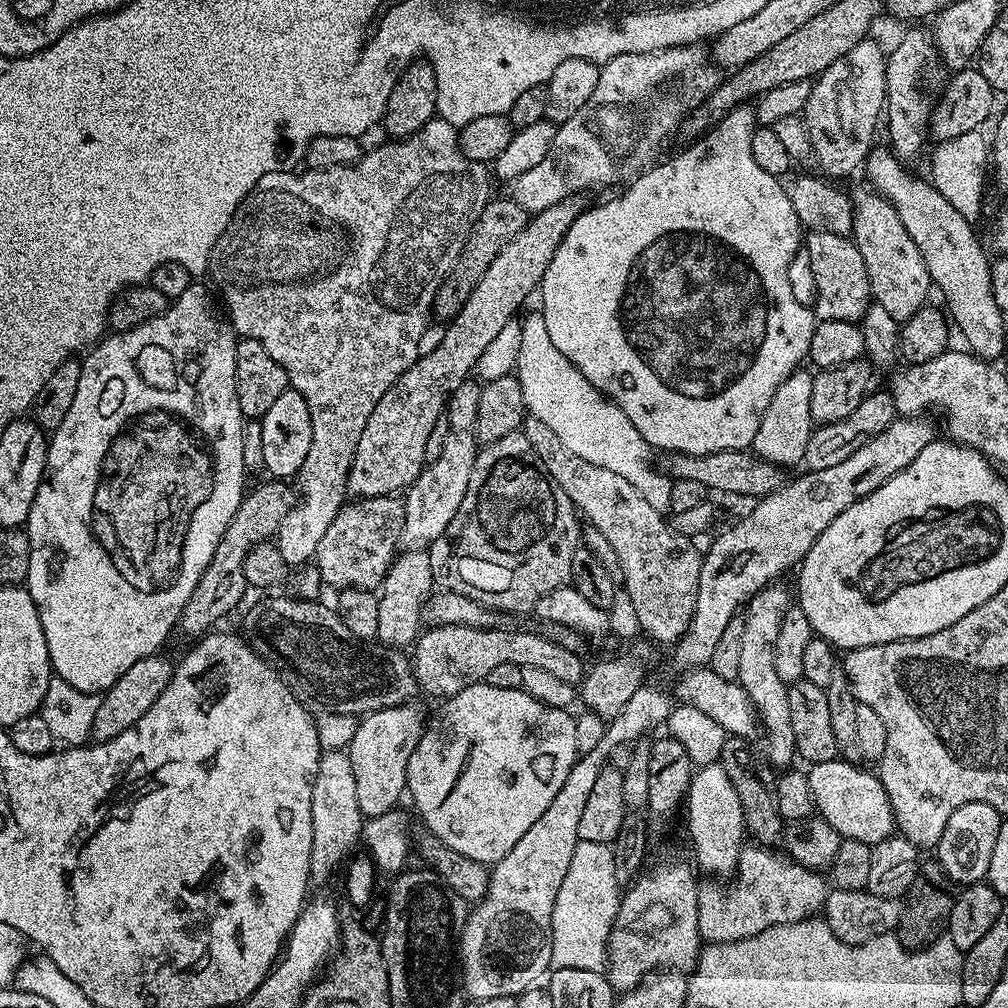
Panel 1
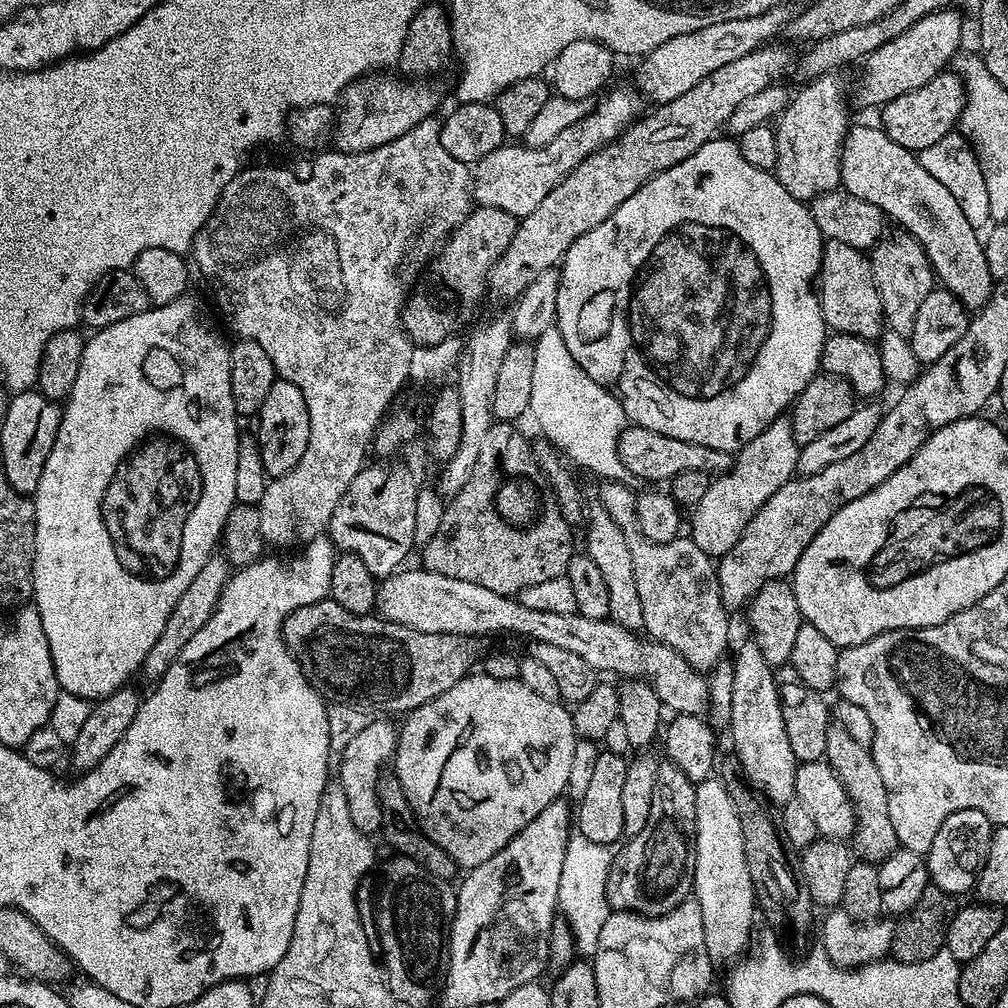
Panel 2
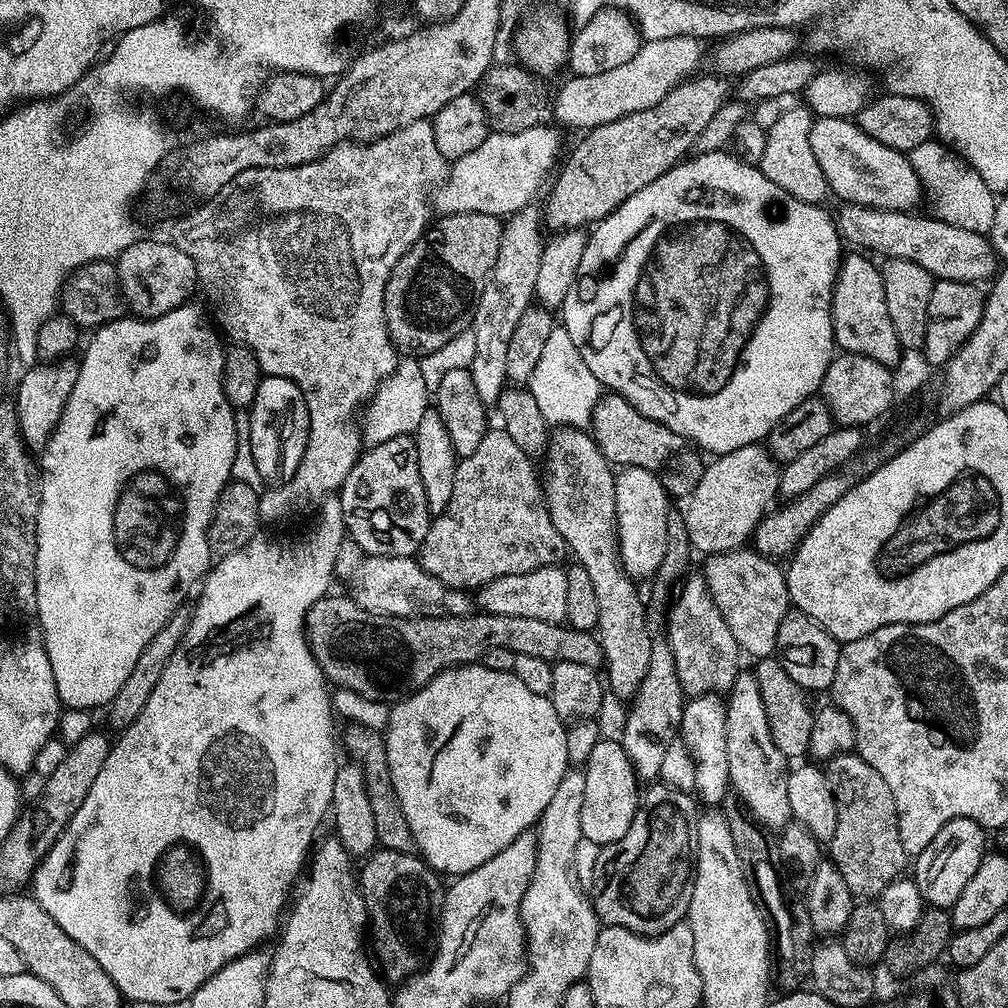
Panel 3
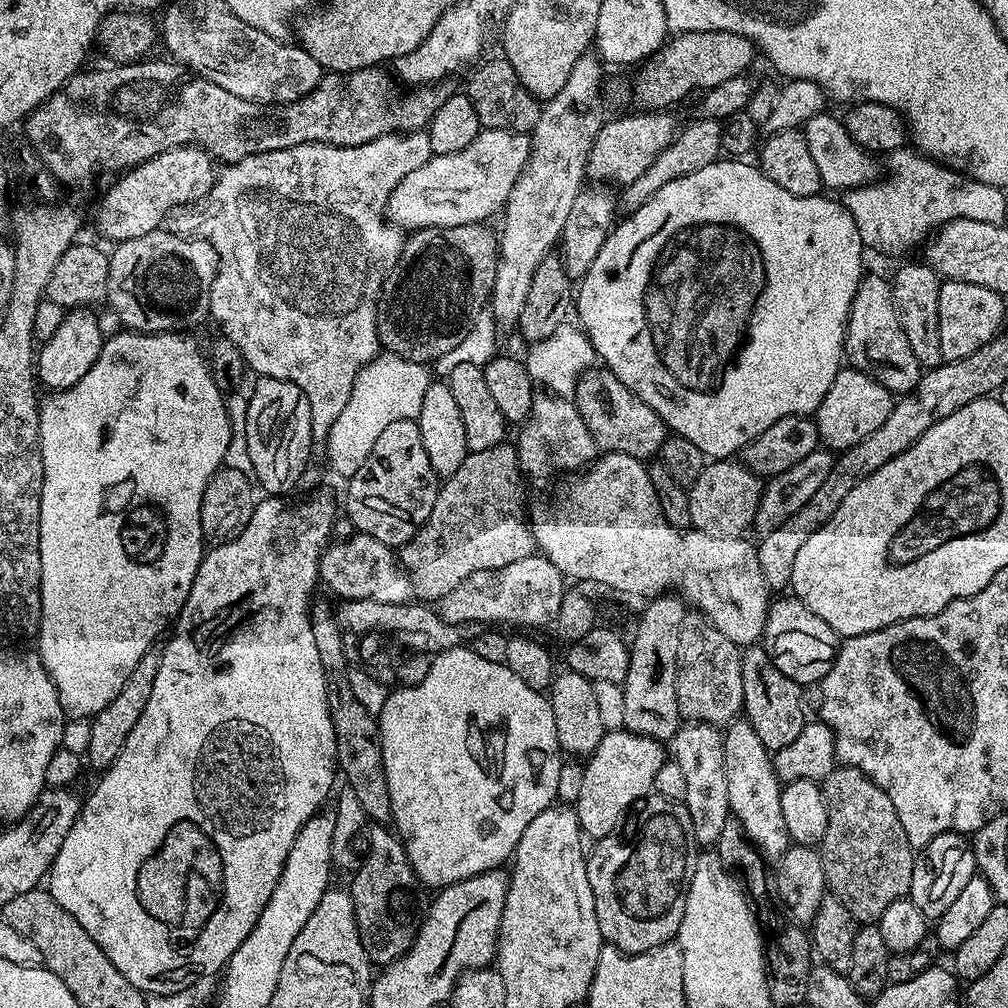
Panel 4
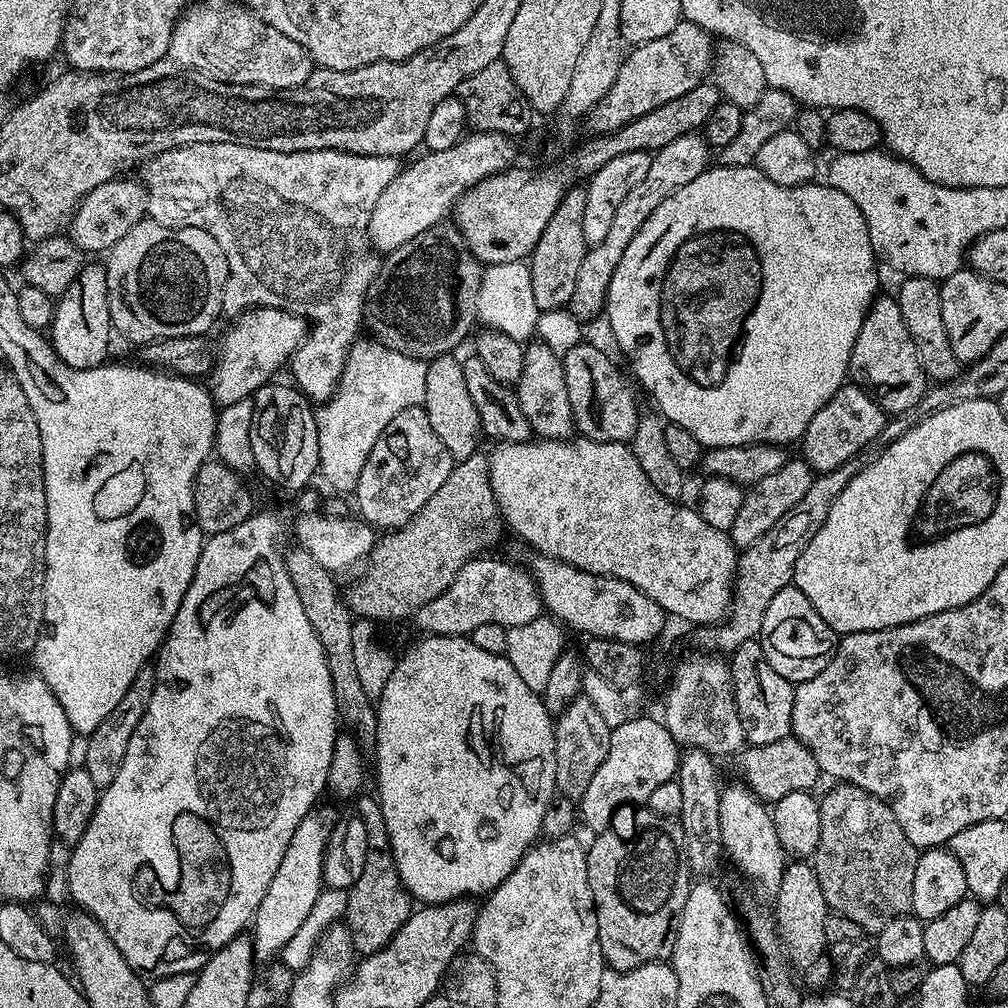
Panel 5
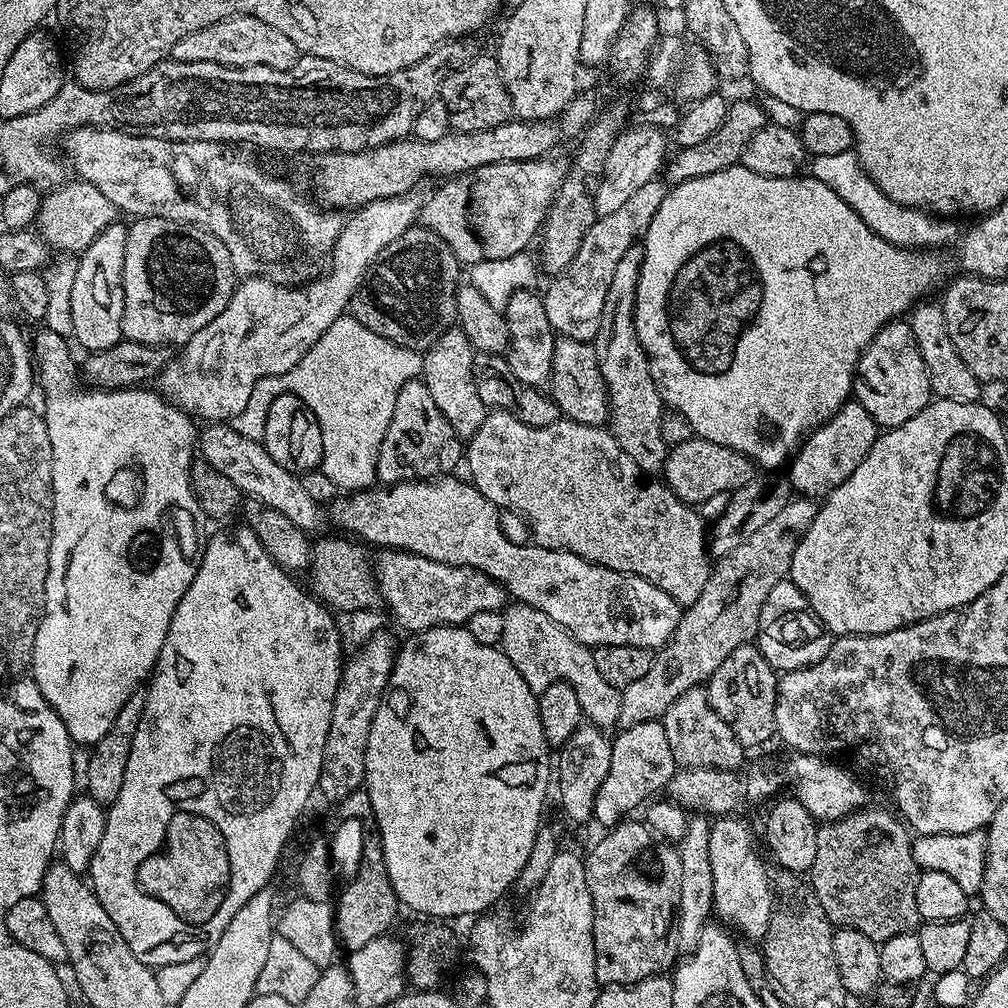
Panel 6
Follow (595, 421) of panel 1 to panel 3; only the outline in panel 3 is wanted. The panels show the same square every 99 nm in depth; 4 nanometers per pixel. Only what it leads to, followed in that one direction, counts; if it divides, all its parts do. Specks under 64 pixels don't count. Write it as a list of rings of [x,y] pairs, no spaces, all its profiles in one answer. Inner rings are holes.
[[[553,326],[550,330],[550,338],[542,350],[542,359],[538,366],[534,366],[534,374],[526,387],[534,394],[534,402],[538,402],[542,418],[546,418],[548,425],[561,428],[587,429],[592,422],[594,406],[602,395],[602,385],[598,378],[594,378],[594,374],[590,374],[590,366],[582,362],[578,346],[574,346],[563,326]]]

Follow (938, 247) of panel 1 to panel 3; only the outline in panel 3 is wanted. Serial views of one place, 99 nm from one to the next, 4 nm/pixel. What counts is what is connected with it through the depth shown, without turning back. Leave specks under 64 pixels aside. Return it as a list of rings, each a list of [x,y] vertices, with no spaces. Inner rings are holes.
[[[817,117],[810,130],[810,150],[826,176],[829,193],[844,204],[907,212],[917,207],[920,196],[922,200],[920,179],[907,155],[870,138],[851,119]]]

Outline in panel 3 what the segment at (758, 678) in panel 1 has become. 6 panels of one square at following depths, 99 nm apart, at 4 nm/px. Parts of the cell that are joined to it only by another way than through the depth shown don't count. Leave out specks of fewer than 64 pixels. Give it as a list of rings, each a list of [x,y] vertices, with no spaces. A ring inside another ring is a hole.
[[[741,670],[736,675],[726,693],[726,703],[726,754],[730,758],[728,783],[731,791],[740,797],[757,824],[768,830],[782,829],[793,823],[790,797],[786,791],[790,760],[778,746],[774,746],[755,671]]]

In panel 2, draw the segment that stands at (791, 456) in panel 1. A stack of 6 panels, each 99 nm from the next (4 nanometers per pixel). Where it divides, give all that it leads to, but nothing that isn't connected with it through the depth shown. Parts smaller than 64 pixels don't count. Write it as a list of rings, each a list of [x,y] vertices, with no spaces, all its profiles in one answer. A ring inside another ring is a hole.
[[[781,416],[737,452],[731,468],[709,485],[706,494],[690,514],[690,539],[704,554],[716,560],[733,548],[752,514],[765,504],[766,498],[795,475],[799,449],[800,446],[793,440],[791,421]]]

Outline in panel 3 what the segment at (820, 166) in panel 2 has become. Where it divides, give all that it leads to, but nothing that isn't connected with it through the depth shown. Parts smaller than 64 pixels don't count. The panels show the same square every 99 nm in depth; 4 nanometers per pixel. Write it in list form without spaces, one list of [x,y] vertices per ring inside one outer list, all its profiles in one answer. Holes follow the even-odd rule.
[[[785,107],[778,122],[767,130],[766,151],[762,153],[758,167],[762,174],[766,174],[766,178],[770,178],[770,182],[774,182],[774,186],[782,186],[782,190],[798,198],[798,202],[823,205],[824,196],[829,195],[829,190],[826,176],[822,174],[822,169],[810,150],[810,130],[814,117],[811,108],[799,107]]]

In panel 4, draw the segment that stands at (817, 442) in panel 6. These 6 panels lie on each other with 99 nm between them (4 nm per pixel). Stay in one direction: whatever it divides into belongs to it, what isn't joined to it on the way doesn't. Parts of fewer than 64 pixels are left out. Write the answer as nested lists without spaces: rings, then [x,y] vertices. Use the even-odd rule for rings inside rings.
[[[851,366],[841,367],[814,413],[821,445],[839,454],[862,442],[866,434],[874,434],[874,430],[878,430],[878,426],[882,426],[882,422],[890,418],[893,403],[893,393],[887,392],[874,378]]]

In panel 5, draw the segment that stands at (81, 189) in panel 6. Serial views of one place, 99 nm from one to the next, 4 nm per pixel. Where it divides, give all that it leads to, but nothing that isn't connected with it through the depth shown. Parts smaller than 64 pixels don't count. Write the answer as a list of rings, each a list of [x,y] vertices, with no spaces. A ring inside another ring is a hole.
[[[117,178],[108,180],[102,186],[94,186],[90,194],[80,201],[70,221],[70,238],[79,246],[81,252],[107,253],[118,242],[118,238],[126,238],[130,230],[140,220],[145,219],[148,211],[148,193],[139,179],[124,180]]]

